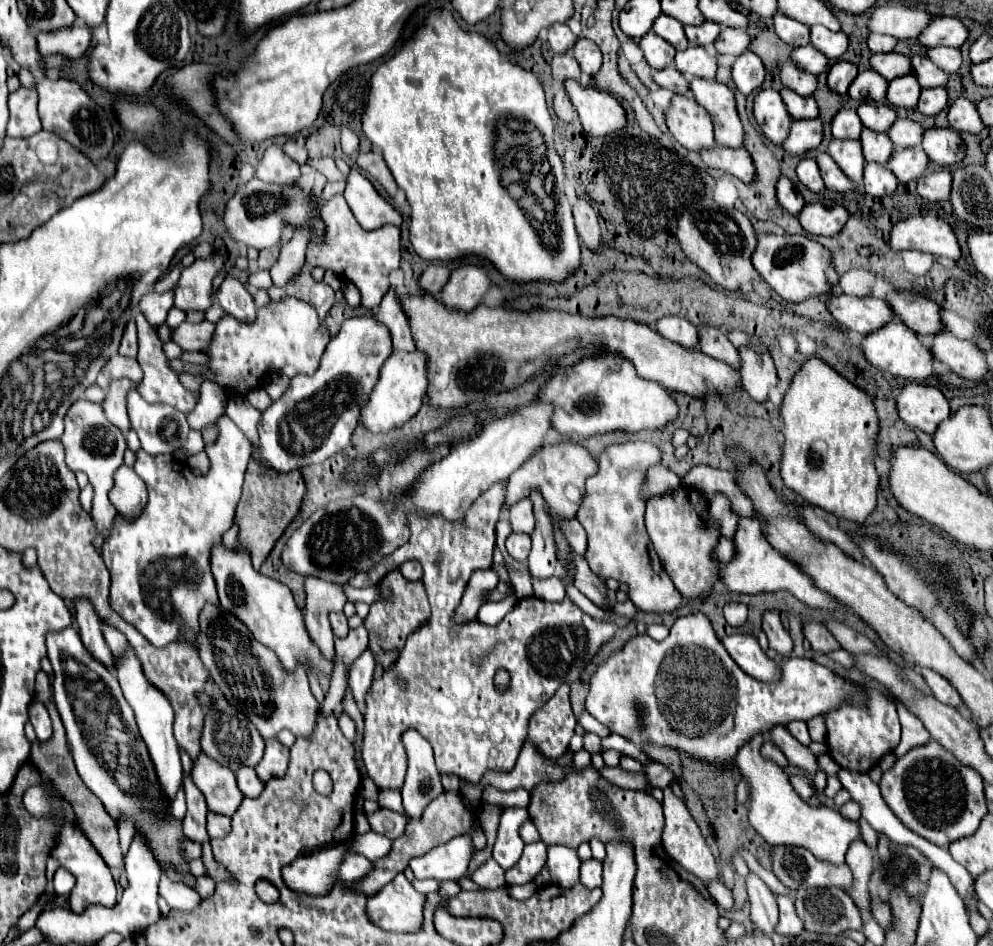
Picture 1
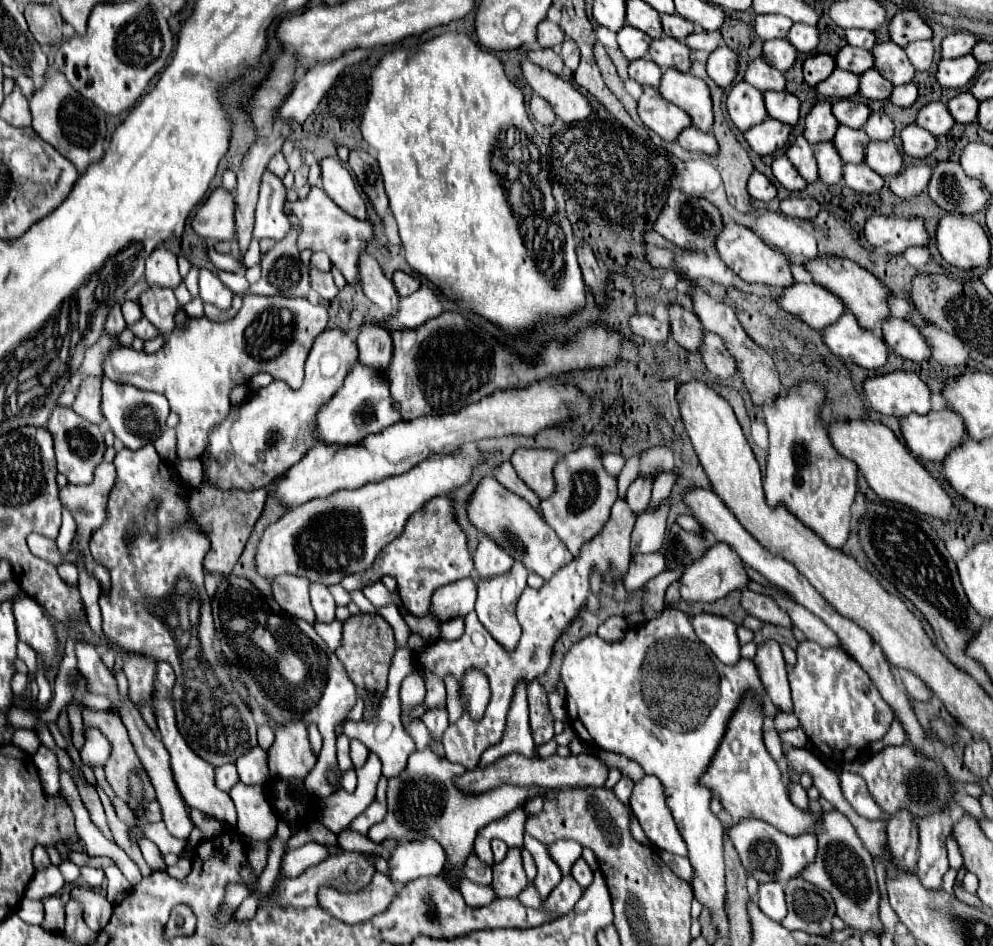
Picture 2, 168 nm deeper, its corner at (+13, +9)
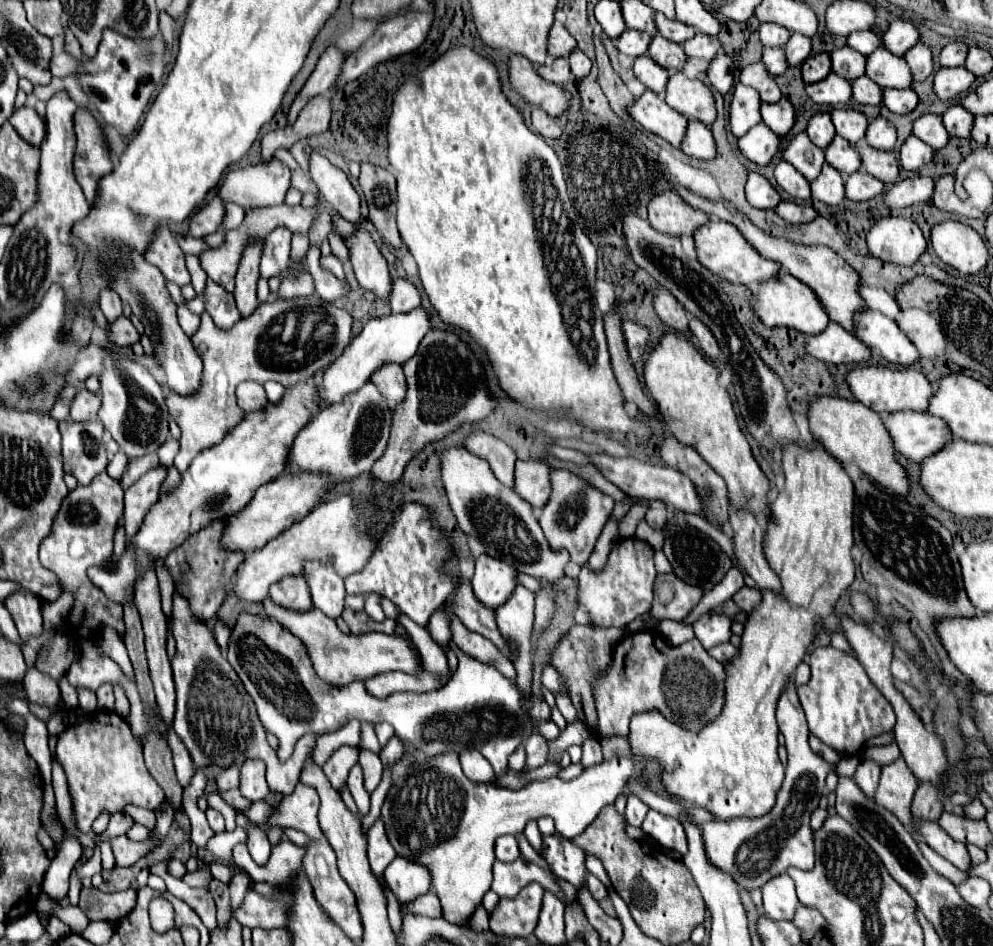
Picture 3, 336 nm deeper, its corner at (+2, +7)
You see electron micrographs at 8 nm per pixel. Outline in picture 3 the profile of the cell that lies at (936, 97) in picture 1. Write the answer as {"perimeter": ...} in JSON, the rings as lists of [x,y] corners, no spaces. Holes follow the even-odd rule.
{"perimeter":[[[884,89],[884,105],[898,115],[910,113],[918,105],[914,89]]]}

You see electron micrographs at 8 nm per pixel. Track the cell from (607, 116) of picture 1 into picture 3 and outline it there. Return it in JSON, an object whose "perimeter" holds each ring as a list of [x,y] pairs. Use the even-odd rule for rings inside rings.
{"perimeter":[[[510,57],[510,81],[526,101],[542,107],[548,115],[558,117],[568,113],[572,93],[556,83],[548,83],[546,79],[542,79],[534,63],[530,63],[526,57]]]}

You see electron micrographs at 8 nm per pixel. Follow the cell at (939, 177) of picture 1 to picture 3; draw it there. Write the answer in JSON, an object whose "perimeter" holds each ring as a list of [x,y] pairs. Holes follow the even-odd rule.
{"perimeter":[[[918,175],[914,179],[904,179],[888,187],[884,201],[888,207],[908,207],[914,203],[930,201],[932,193],[934,193],[934,179]]]}

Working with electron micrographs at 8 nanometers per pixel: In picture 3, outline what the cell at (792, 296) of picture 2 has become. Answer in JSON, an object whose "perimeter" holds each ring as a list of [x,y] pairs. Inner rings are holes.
{"perimeter":[[[780,271],[780,275],[776,279],[764,281],[762,287],[756,291],[752,305],[754,305],[754,311],[760,317],[760,321],[768,327],[782,325],[782,327],[798,329],[806,335],[818,335],[830,323],[830,317],[826,315],[826,309],[822,307],[822,301],[818,299],[818,295],[814,295],[814,291],[810,291],[810,287],[806,287],[802,281],[794,279],[786,271]]]}

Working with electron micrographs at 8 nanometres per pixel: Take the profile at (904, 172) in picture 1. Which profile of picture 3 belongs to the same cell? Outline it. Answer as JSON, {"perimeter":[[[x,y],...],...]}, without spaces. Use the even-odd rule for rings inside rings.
{"perimeter":[[[860,139],[856,143],[856,149],[862,157],[862,165],[866,167],[866,171],[870,175],[874,175],[876,179],[880,179],[886,185],[896,183],[900,163],[898,163],[898,157],[894,151],[878,151],[878,149],[870,147],[864,139]]]}

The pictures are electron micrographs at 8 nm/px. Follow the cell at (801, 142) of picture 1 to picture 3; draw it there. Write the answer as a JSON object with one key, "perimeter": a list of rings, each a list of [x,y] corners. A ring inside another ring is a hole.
{"perimeter":[[[758,123],[744,137],[738,139],[740,151],[756,165],[768,165],[770,159],[776,155],[780,143],[782,137],[774,135],[774,131],[770,131],[770,127],[766,127],[764,123]]]}

